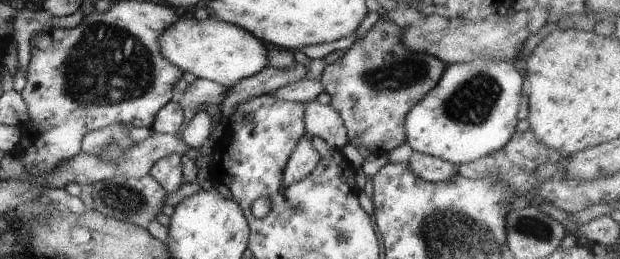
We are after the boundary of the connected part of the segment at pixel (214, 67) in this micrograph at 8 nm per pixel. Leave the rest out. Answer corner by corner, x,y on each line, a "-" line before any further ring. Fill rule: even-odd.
179,17
175,24
167,26
161,32
159,48
163,58
167,58
183,72
190,72
198,79
219,82
229,87
267,68
269,54
269,46
263,40
216,17
208,17
206,20

